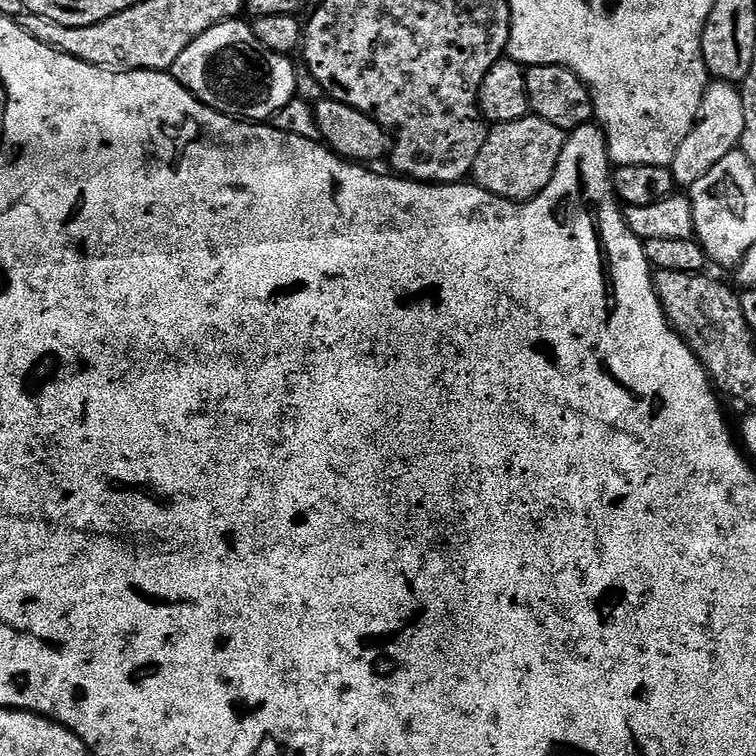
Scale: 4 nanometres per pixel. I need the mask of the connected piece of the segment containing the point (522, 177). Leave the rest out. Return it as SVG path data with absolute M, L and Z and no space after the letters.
M531 114L514 122L506 122L505 124L489 127L486 142L482 146L482 150L478 150L478 158L472 167L471 179L478 187L485 188L490 194L495 196L501 196L507 200L515 200L517 202L533 200L539 192L546 190L550 178L554 178L554 170L560 161L565 139L566 133L558 126L546 122L541 116L533 116Z

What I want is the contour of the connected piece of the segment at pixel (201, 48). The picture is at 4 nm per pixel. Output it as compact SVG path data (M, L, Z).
M240 18L228 20L206 30L206 34L178 54L178 62L174 62L170 74L215 112L241 122L268 122L296 96L298 69L289 57L266 50L266 46L254 38L251 23L242 21Z

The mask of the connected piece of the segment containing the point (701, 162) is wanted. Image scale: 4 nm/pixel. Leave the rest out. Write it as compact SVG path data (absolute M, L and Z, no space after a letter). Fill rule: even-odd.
M724 80L709 83L708 91L702 98L700 112L696 116L696 123L692 125L690 134L686 134L686 142L678 146L670 165L677 185L684 190L691 189L692 184L698 182L702 174L718 166L718 162L722 162L726 154L737 151L740 148L745 122L746 116L740 97L740 88Z

